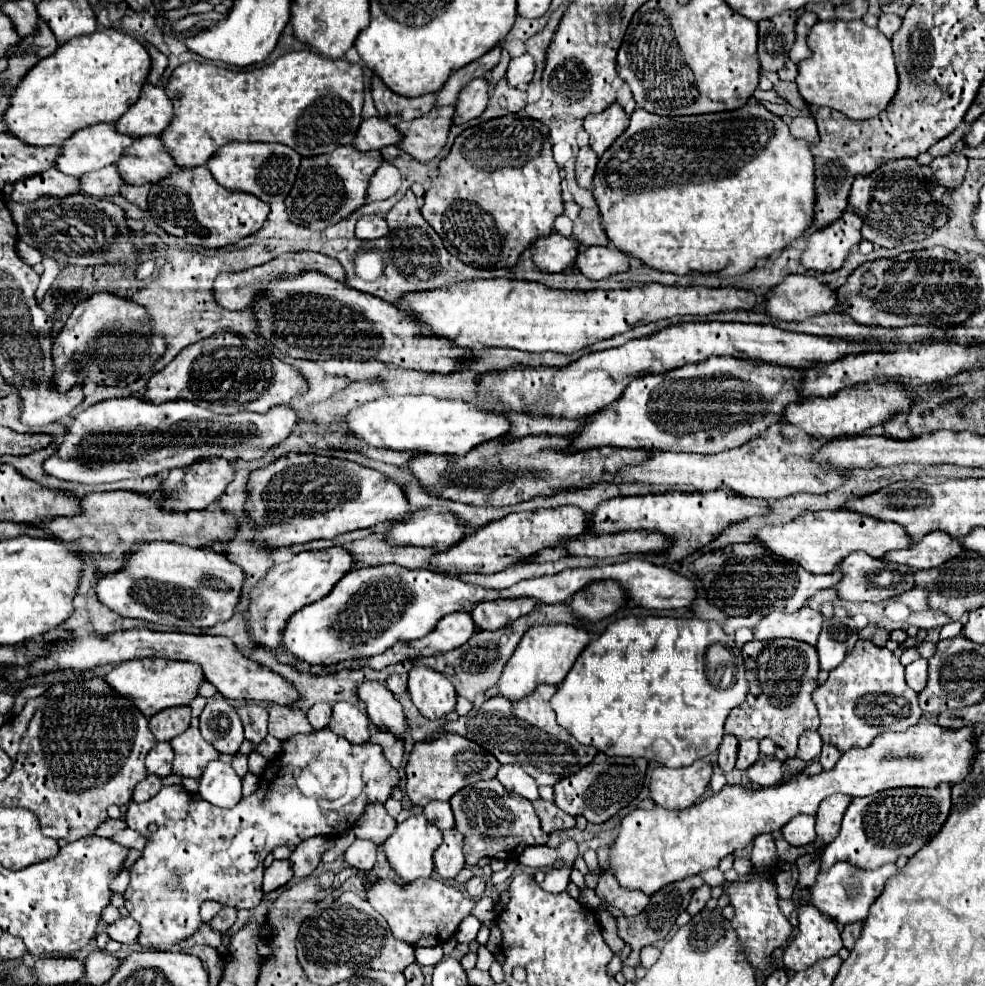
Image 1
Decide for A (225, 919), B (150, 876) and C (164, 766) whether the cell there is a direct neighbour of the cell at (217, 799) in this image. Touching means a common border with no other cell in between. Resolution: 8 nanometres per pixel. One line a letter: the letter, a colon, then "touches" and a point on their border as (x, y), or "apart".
A: apart
B: touches (218, 805)
C: apart

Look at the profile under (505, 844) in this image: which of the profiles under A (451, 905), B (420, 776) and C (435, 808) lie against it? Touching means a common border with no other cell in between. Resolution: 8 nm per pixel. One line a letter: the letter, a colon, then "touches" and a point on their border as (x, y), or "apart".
A: apart
B: touches (470, 784)
C: touches (453, 813)

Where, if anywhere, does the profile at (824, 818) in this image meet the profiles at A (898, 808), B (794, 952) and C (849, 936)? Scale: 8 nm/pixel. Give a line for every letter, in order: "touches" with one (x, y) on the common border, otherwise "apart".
A: touches (840, 824)
B: apart
C: apart

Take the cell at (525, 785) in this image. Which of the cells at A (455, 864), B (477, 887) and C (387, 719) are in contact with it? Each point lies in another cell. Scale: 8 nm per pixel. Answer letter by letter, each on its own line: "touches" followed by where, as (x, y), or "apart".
A: apart
B: apart
C: apart

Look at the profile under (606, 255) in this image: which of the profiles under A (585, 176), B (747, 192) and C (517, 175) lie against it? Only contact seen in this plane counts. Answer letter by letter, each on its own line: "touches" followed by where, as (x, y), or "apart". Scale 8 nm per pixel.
A: apart
B: touches (625, 253)
C: apart

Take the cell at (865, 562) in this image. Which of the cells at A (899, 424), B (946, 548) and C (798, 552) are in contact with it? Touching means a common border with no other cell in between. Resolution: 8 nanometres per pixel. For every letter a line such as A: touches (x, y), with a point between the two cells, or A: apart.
A: apart
B: touches (899, 563)
C: touches (862, 552)

